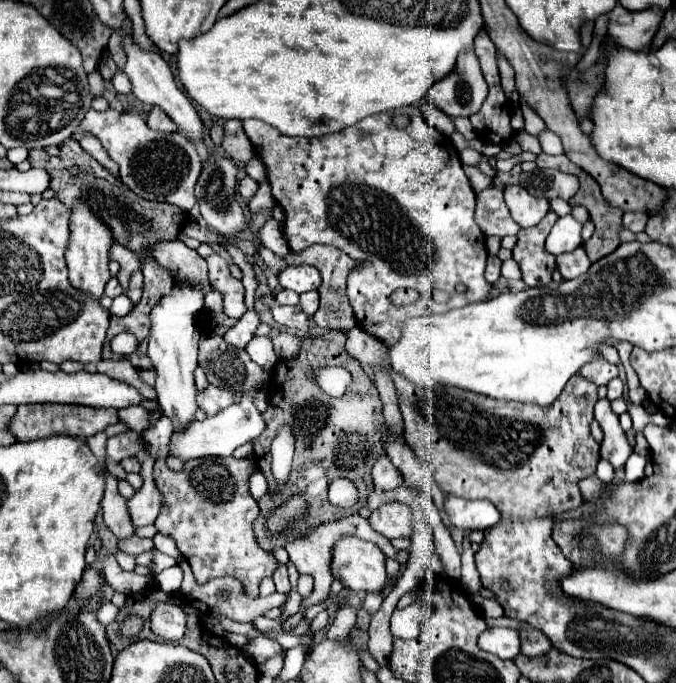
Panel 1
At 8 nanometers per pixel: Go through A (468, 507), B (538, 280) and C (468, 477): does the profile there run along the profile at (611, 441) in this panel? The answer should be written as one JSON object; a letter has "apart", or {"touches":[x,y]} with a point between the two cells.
{"A":"apart","B":"apart","C":{"touches":[594,408]}}

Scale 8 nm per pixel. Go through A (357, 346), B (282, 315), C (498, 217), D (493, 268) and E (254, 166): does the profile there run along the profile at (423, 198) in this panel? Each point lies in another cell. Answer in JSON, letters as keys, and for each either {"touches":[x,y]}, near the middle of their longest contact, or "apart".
{"A":{"touches":[370,334]},"B":"apart","C":{"touches":[475,219]},"D":{"touches":[484,272]},"E":{"touches":[262,166]}}

